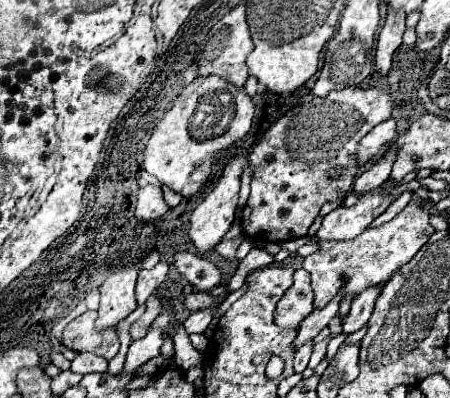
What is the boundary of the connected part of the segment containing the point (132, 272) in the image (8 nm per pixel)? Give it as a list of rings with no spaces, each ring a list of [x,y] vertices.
[[[128,267],[112,273],[102,283],[102,299],[100,299],[96,327],[104,329],[104,327],[118,325],[136,309],[136,297],[134,297],[136,275],[138,269]]]

